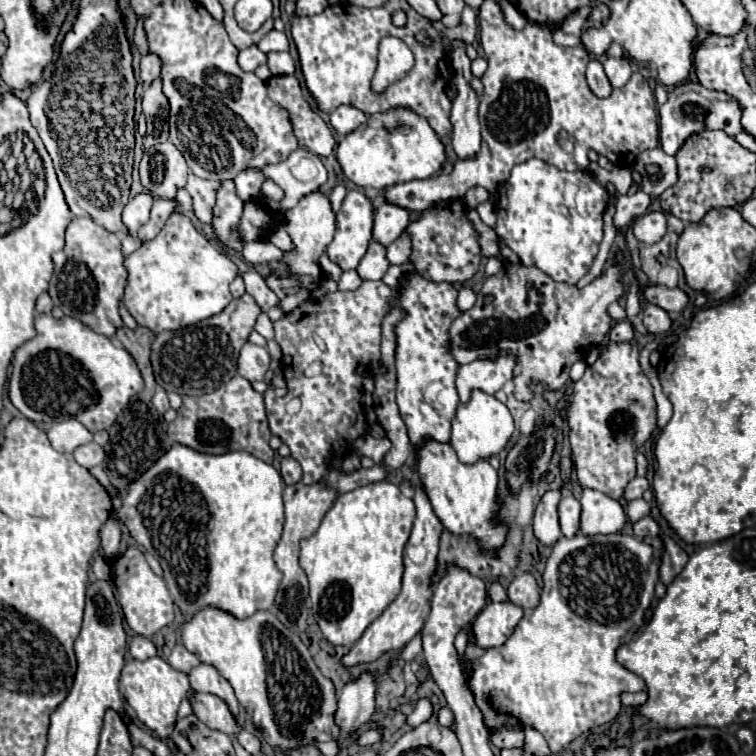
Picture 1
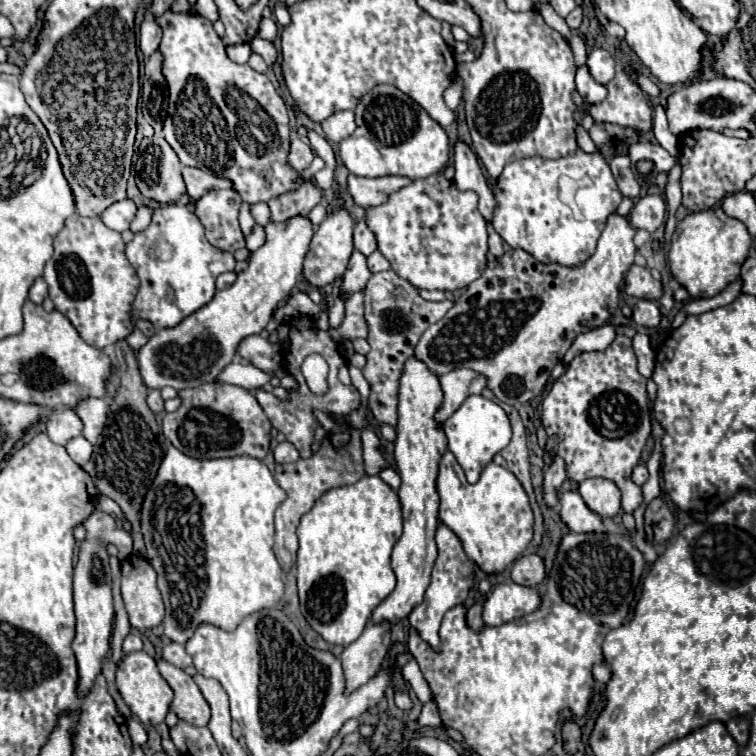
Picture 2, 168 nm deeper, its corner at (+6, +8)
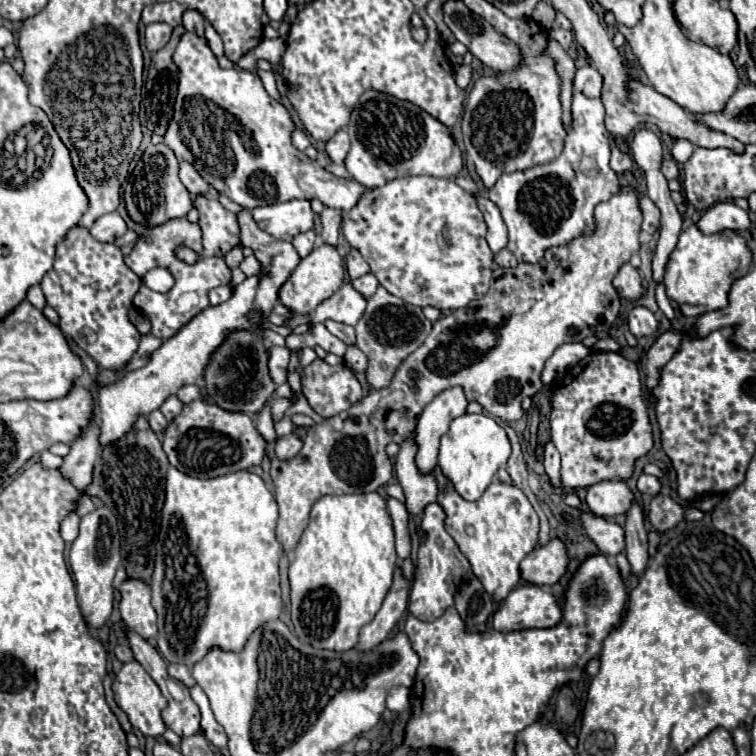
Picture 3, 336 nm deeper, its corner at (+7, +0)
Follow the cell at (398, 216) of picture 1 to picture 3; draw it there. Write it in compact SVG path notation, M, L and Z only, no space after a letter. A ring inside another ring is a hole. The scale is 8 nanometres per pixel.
M355 250L349 252L349 256L345 258L345 264L347 264L347 272L351 278L359 278L369 272L369 264L363 260L361 252L355 252Z

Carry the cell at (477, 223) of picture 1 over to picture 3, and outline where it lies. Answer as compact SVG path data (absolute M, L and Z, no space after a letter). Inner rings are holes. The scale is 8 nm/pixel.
M503 248L503 250L499 250L499 252L495 254L495 262L497 262L499 266L503 266L503 268L509 268L509 266L515 266L515 264L517 264L515 256L513 256L507 248Z

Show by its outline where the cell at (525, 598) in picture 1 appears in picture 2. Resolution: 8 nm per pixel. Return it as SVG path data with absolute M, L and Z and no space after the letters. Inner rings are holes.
M526 554L526 556L520 556L512 570L510 570L510 576L516 584L522 584L522 586L538 586L544 576L546 576L546 568L544 568L544 558L540 558L538 554Z

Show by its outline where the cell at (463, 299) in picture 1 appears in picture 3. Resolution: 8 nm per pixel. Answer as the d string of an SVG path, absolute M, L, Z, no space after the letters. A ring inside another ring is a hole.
M379 286L377 292L367 298L367 310L363 318L357 322L355 332L357 332L357 346L369 360L365 372L367 382L373 390L379 390L391 384L395 372L399 370L399 364L403 364L403 360L423 344L423 340L431 332L431 322L425 318L419 306L407 304L397 296L391 296L383 286Z

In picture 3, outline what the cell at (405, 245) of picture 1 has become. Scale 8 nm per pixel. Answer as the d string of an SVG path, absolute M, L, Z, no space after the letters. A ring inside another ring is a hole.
M369 272L367 276L361 276L361 278L351 280L351 284L353 284L353 288L359 290L365 298L369 298L369 296L375 292L375 288L379 286L379 280L375 280L375 276Z

